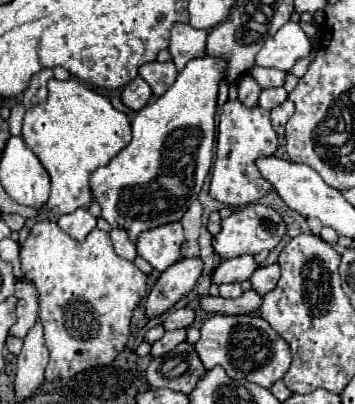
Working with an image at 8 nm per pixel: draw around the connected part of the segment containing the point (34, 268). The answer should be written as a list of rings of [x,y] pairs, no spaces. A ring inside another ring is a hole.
[[[38,220],[30,228],[28,238],[20,244],[20,264],[40,294],[40,322],[44,326],[44,344],[50,352],[46,380],[72,378],[82,370],[106,366],[124,350],[130,336],[130,318],[136,304],[148,292],[148,278],[134,262],[114,252],[108,232],[94,228],[84,242],[76,242],[62,232],[54,220]]]

